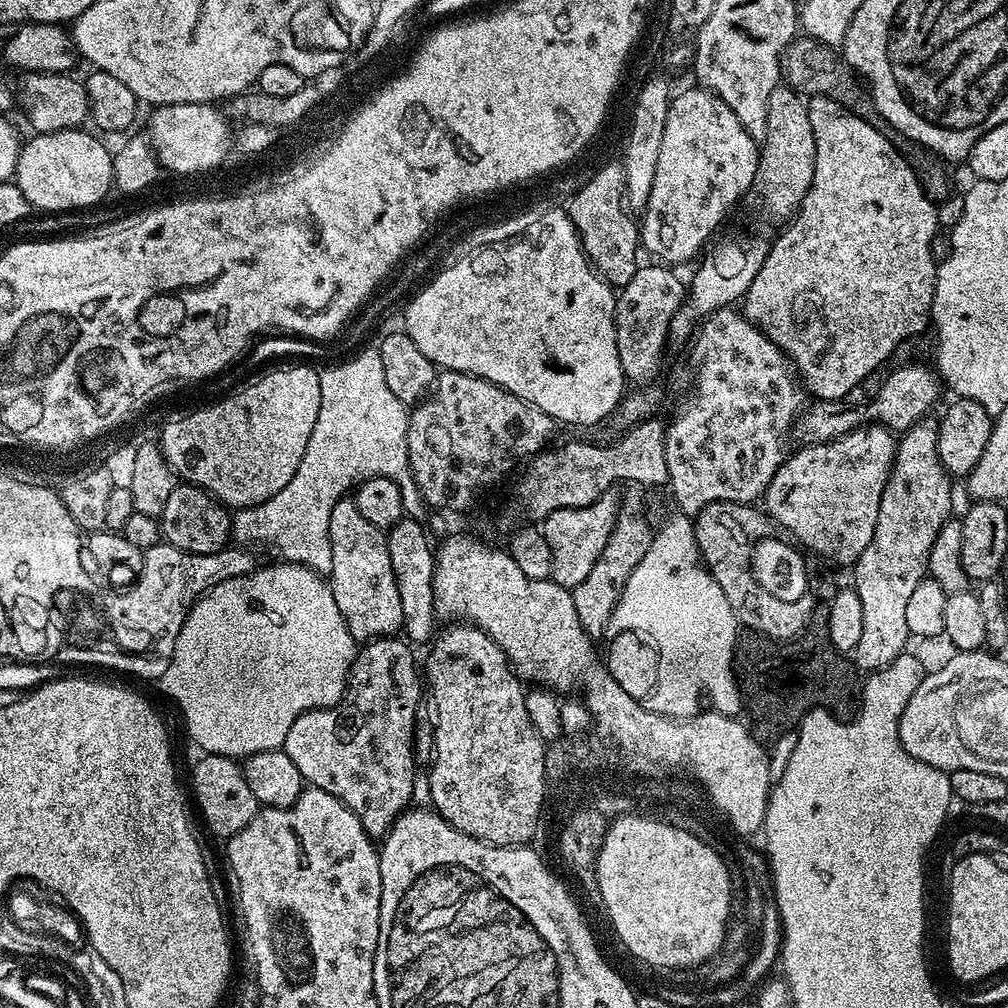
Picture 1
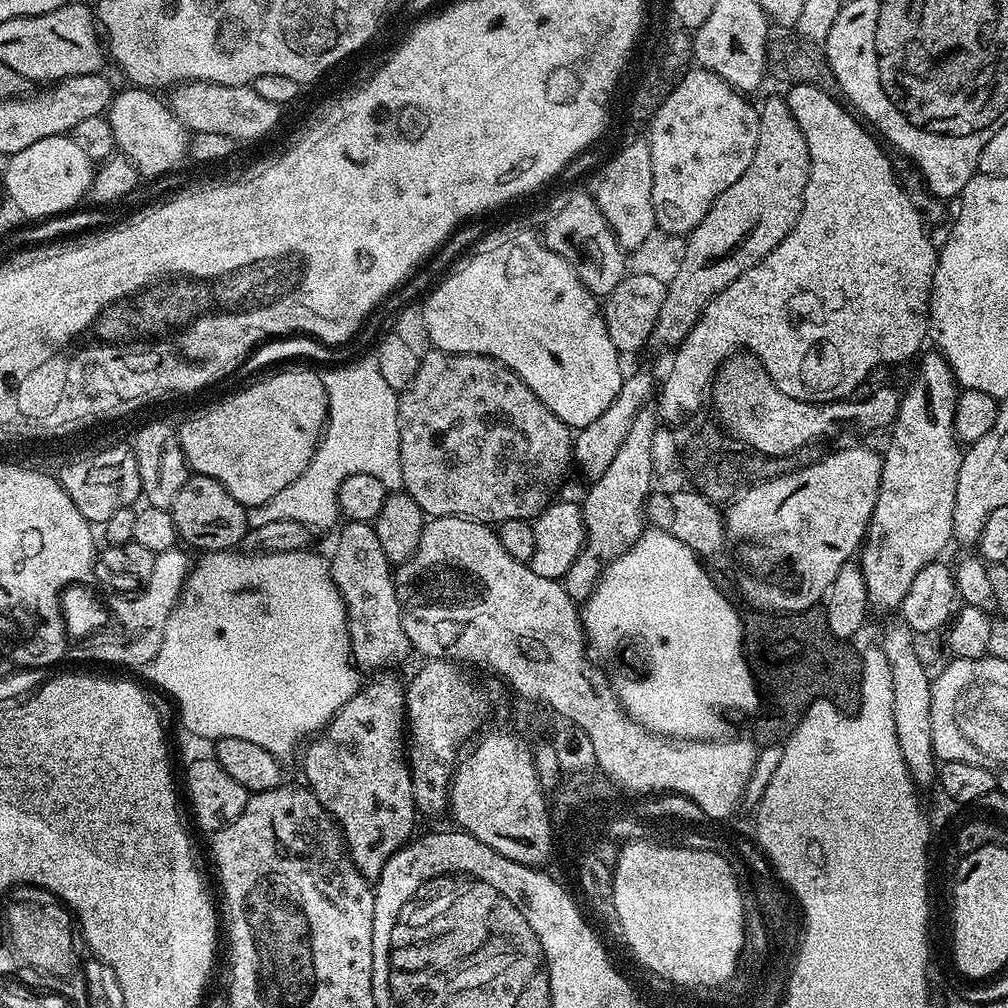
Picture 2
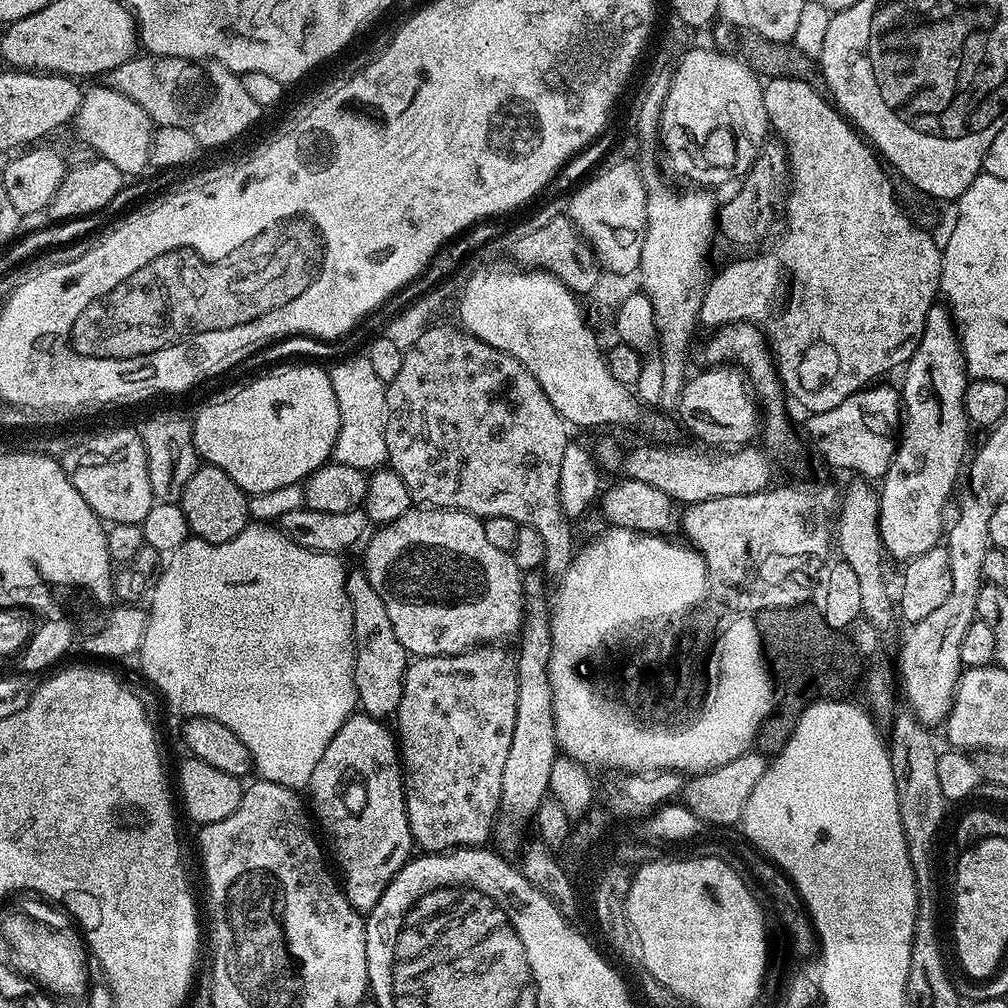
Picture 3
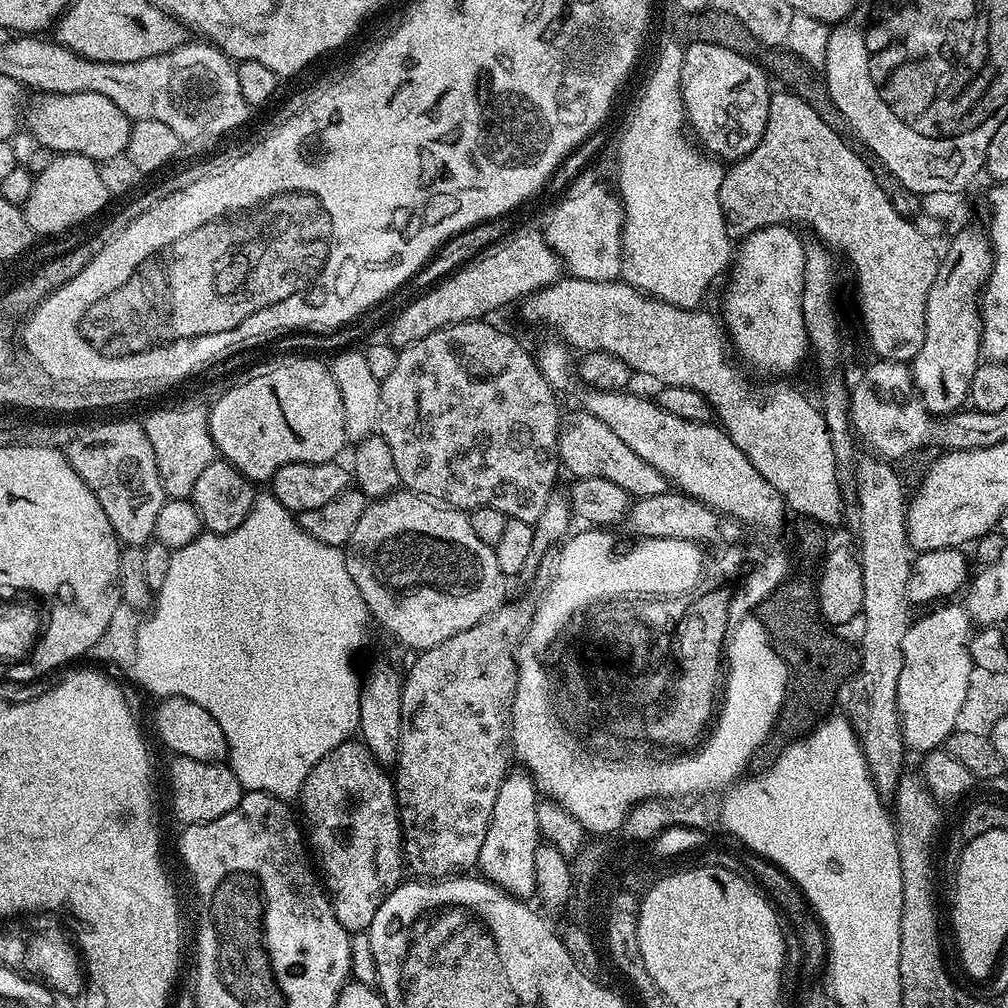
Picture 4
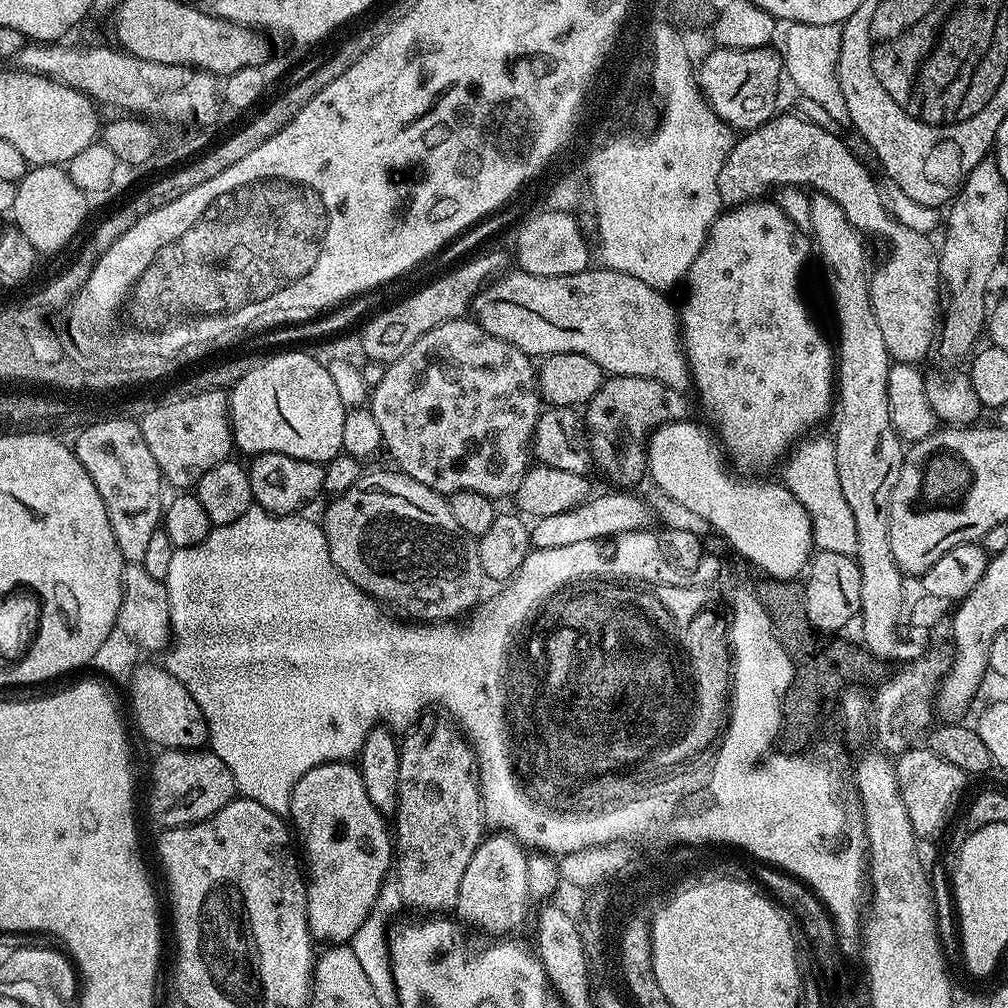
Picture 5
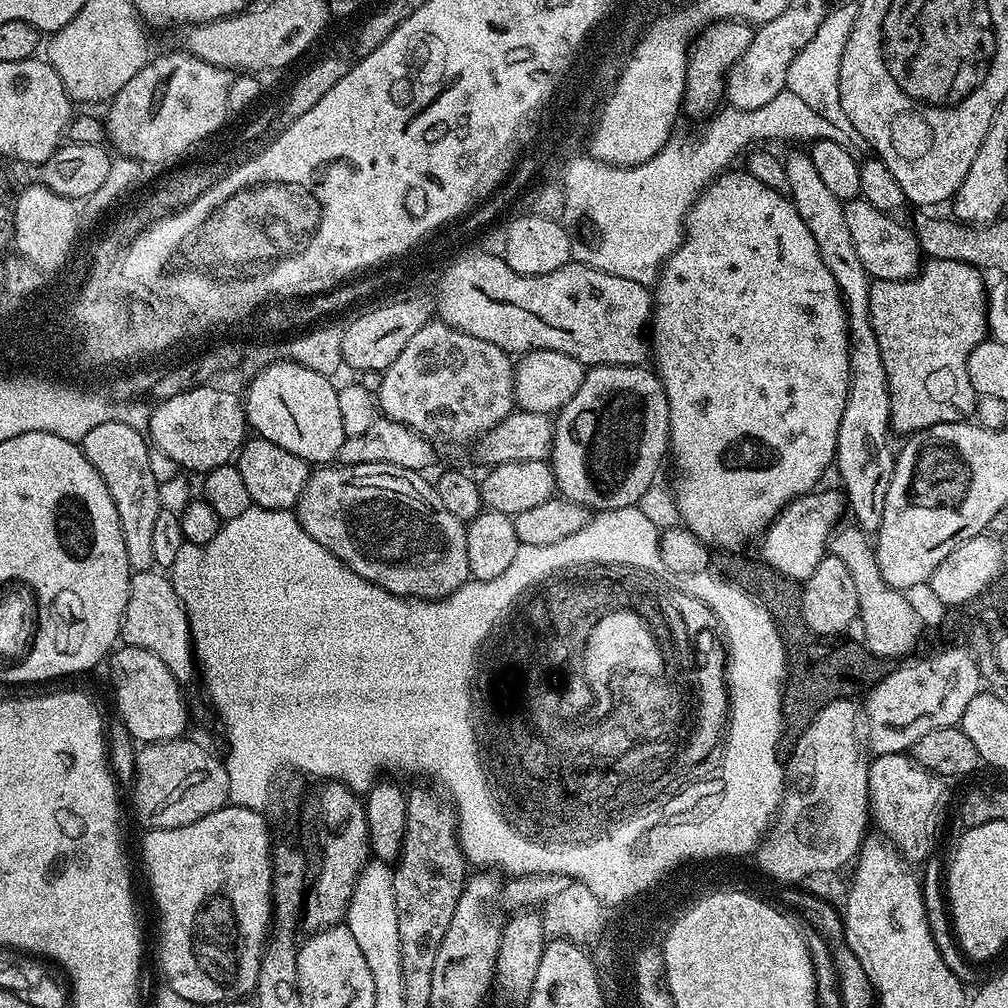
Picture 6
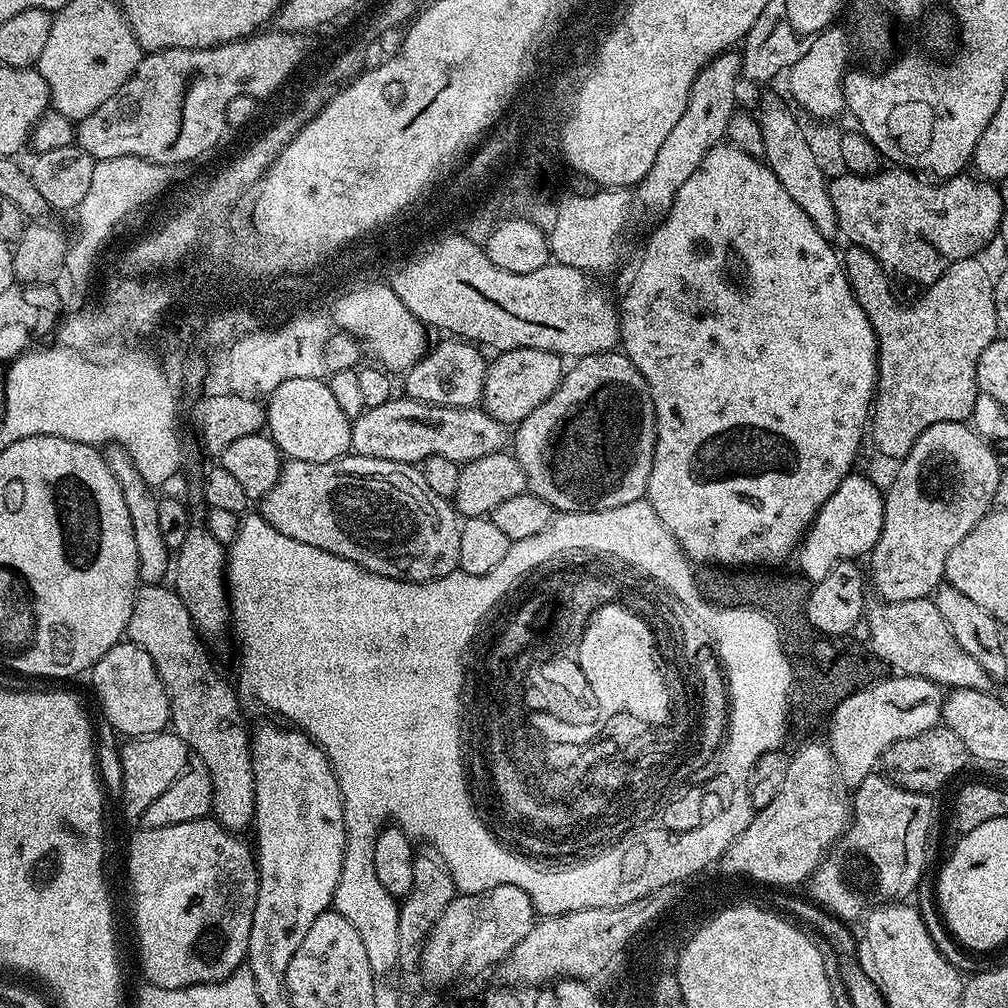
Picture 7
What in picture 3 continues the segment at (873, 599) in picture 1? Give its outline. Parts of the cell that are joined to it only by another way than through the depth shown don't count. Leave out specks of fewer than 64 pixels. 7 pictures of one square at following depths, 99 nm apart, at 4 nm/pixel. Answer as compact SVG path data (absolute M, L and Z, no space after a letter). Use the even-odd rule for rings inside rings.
M934 306L926 314L922 342L918 342L918 350L914 350L902 375L902 431L878 495L883 551L899 562L907 562L941 543L946 532L944 511L968 448L970 425L964 412L964 391L970 377L947 307Z

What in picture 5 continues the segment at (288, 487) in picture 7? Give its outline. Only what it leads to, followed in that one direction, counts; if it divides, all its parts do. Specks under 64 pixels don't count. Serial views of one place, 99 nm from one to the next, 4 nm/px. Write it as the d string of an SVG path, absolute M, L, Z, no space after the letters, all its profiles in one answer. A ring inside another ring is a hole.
M365 471L354 486L339 493L325 510L322 527L330 558L334 558L334 566L354 586L376 599L389 613L408 622L455 621L481 603L480 591L486 585L482 561L478 558L477 537L466 534L458 526L454 514L450 514L447 499L440 493L422 486L422 482L414 482L405 472L391 471Z

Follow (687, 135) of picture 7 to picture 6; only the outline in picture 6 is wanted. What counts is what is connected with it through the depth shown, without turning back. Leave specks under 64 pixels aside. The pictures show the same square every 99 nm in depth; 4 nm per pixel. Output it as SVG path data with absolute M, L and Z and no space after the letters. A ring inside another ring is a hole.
M718 20L709 23L695 37L690 48L684 83L683 103L687 109L690 107L694 113L708 118L721 107L725 99L724 81L728 71L732 69L734 62L738 62L738 58L742 58L742 54L746 54L753 31L753 25L743 20Z

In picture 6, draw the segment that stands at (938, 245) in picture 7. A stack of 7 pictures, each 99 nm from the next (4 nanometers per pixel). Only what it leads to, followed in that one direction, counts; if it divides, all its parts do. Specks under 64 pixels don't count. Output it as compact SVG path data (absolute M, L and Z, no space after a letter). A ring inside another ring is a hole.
M857 198L845 203L846 227L854 238L858 262L868 271L872 280L910 280L922 267L920 242L915 231L899 224L895 215L875 208L869 200Z

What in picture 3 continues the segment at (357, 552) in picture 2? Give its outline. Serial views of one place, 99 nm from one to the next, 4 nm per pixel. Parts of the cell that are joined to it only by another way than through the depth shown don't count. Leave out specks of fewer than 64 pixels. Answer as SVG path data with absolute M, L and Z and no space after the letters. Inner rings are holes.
M363 570L348 572L346 590L352 607L352 682L359 707L367 715L377 718L395 717L396 707L402 702L402 686L410 663L410 653L402 646L402 642L398 642L394 626L390 626L390 614L386 614L386 602L378 598L378 590L370 586L370 578L366 578Z

